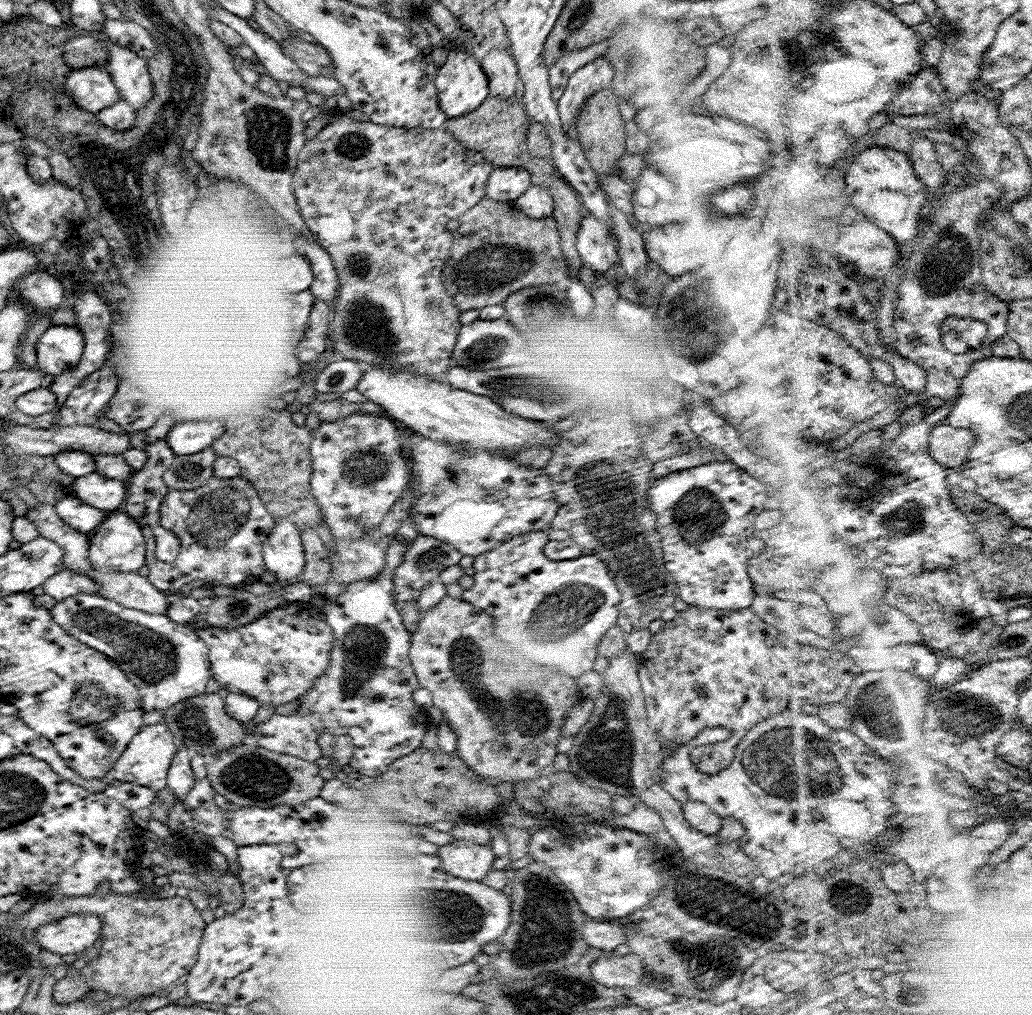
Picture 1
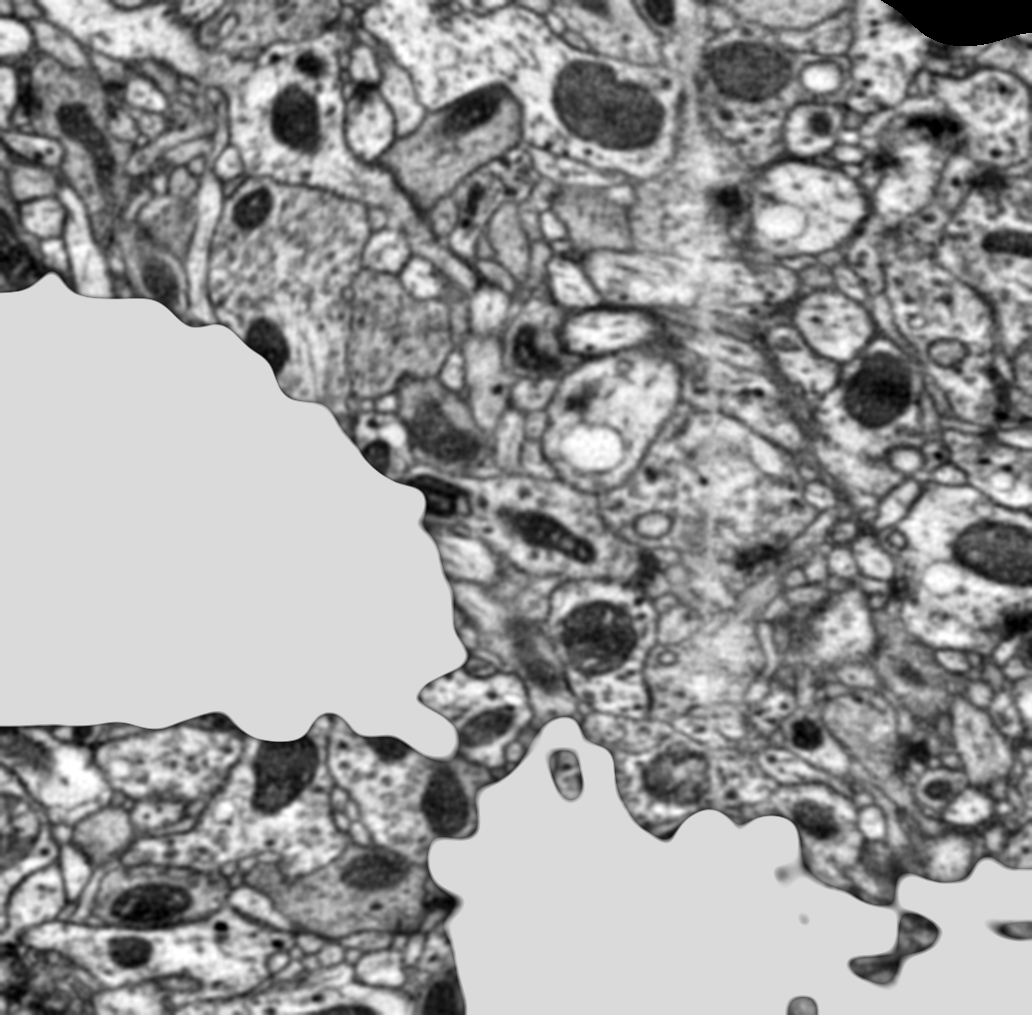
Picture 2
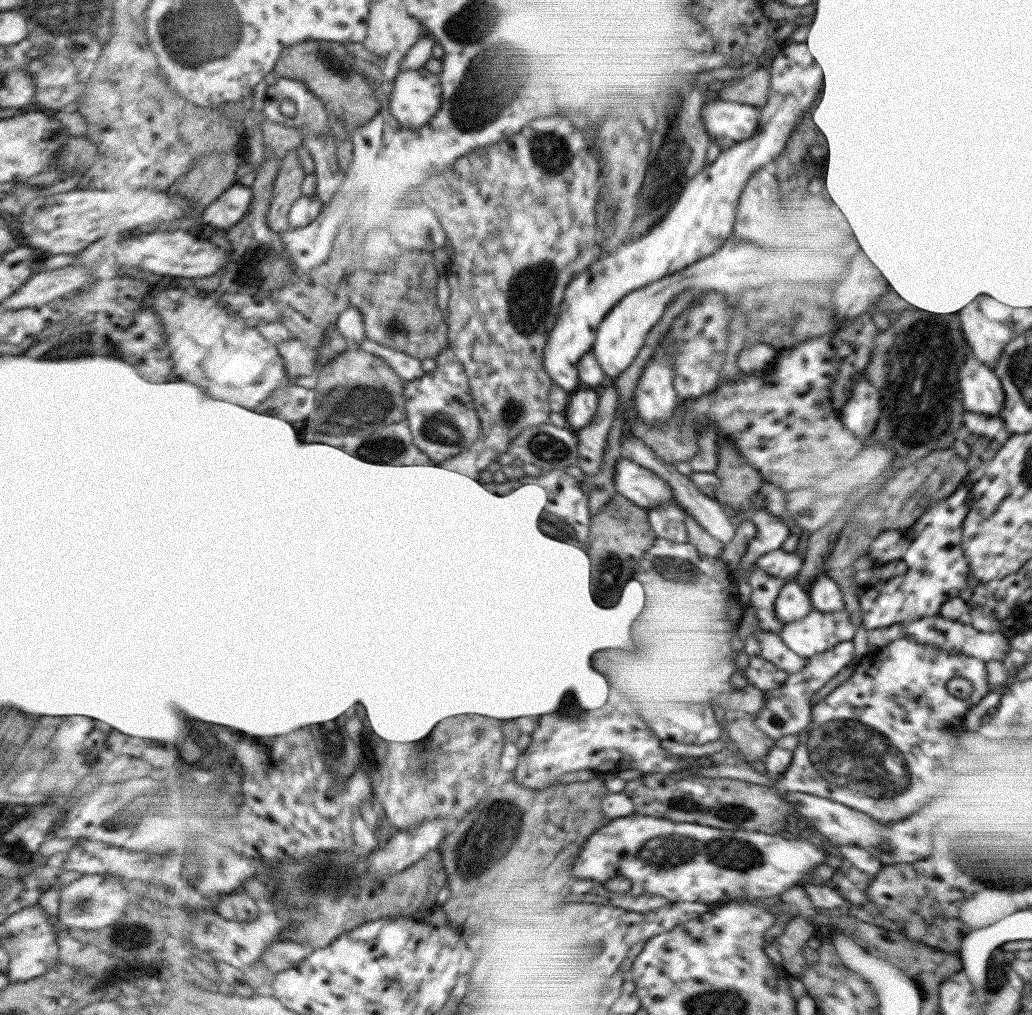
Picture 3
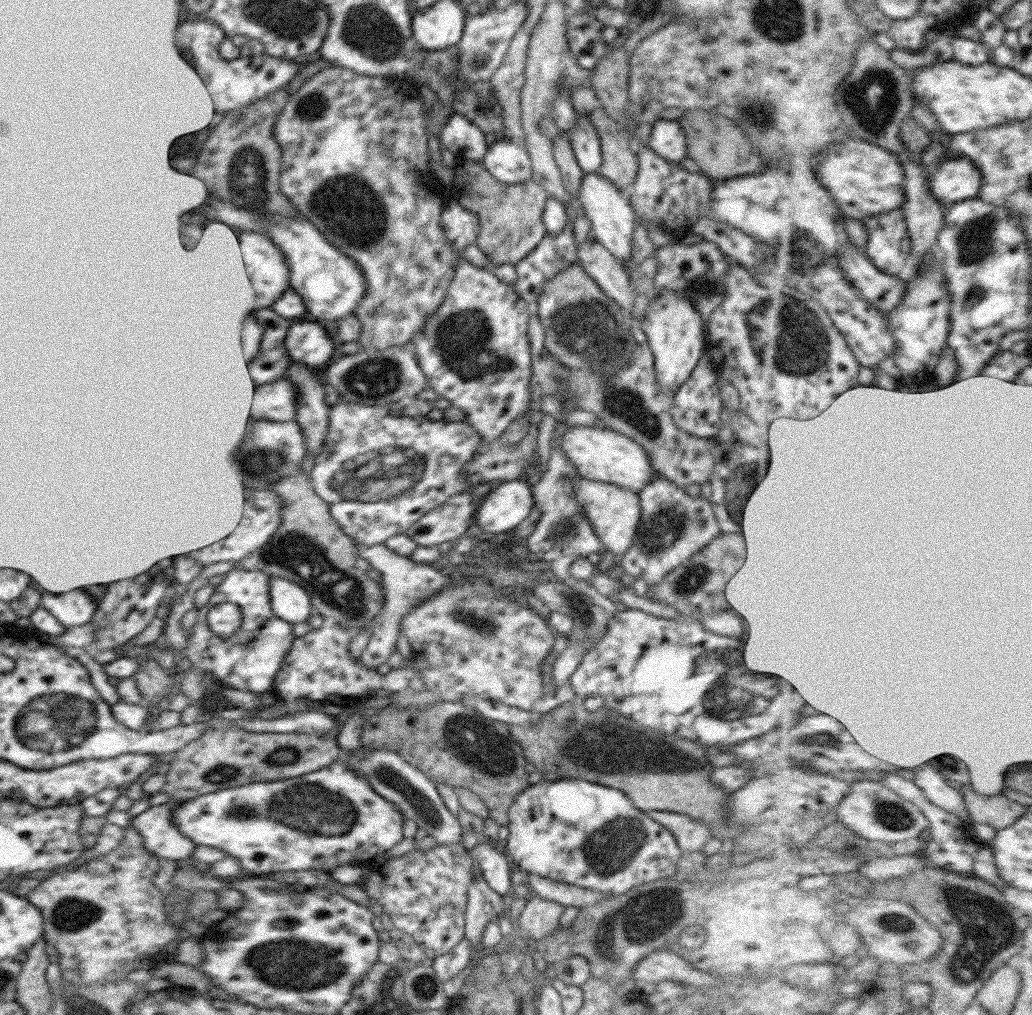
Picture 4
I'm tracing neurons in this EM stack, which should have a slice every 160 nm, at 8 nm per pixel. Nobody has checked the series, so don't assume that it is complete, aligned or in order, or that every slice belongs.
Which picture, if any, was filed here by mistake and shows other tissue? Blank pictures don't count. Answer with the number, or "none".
none

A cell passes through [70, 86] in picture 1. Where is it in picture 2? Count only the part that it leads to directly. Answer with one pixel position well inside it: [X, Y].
[44, 218]

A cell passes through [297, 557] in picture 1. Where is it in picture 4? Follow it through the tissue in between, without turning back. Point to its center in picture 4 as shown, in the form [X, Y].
[291, 603]

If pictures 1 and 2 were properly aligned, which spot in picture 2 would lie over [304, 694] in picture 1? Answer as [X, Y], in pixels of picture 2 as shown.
[219, 808]

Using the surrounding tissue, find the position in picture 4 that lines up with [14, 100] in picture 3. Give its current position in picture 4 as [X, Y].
[939, 31]

